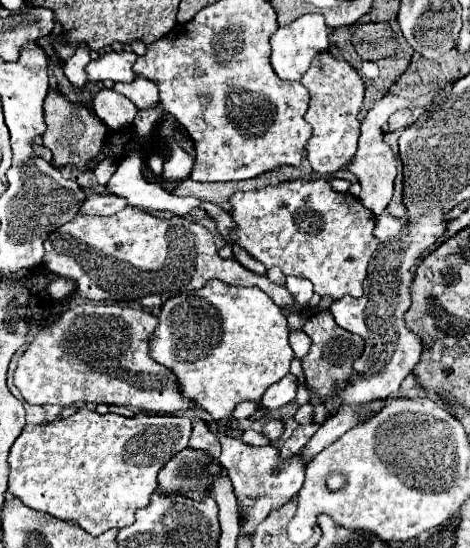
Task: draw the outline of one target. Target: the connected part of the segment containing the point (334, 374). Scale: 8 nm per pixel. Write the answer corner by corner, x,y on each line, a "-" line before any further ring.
320,311
316,315
312,315
306,323
304,323
304,333
312,339
310,351
308,355
304,355
302,359
302,369
304,369
304,377
306,377
306,385
316,393
316,397
324,403
326,399
334,397
336,391
340,389
340,381
348,383
350,377
354,375
354,361
362,355
364,349
364,341
362,337
342,329
336,325
334,317
330,311

